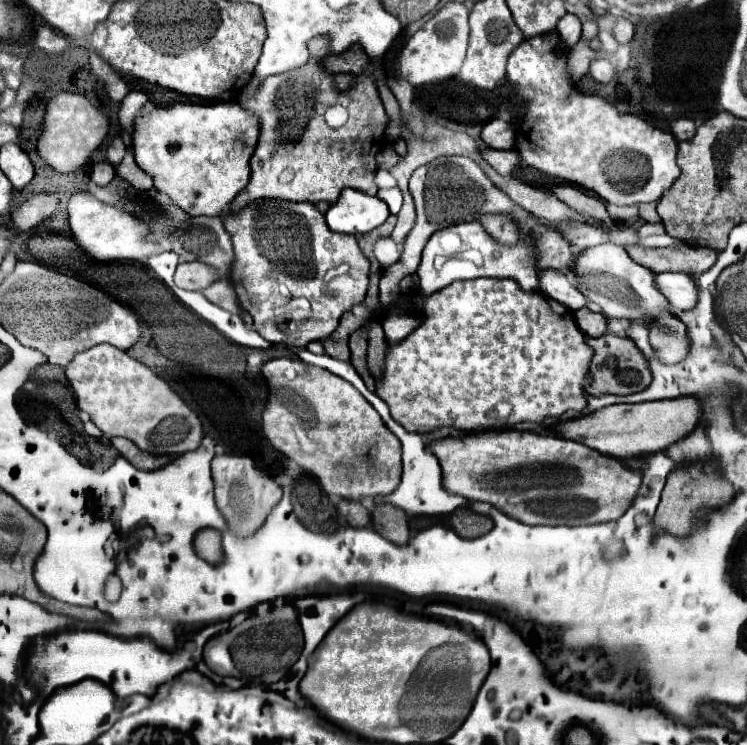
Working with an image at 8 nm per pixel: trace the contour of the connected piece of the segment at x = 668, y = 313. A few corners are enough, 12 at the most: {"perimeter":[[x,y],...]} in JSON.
{"perimeter":[[622,246],[584,250],[578,290],[612,318],[642,320],[656,360],[678,364],[688,330],[656,272]]}

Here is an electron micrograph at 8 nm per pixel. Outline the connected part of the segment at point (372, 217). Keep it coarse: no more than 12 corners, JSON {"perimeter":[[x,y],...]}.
{"perimeter":[[344,188],[326,212],[334,232],[360,236],[386,222],[378,196]]}

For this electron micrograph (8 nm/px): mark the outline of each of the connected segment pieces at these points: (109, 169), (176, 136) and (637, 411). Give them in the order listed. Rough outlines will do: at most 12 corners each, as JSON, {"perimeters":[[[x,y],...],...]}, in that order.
{"perimeters":[[[108,160],[96,162],[90,180],[108,186],[116,176]],[[236,102],[136,118],[136,164],[192,216],[250,178],[256,120]],[[698,396],[614,404],[558,432],[628,460],[696,430]]]}

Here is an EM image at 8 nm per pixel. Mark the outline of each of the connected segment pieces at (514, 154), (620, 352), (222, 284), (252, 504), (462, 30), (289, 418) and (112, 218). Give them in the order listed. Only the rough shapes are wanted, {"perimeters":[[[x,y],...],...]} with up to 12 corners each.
{"perimeters":[[[482,150],[486,162],[510,178],[520,166],[518,150]],[[588,338],[592,396],[634,394],[652,382],[628,338]],[[216,280],[204,296],[220,308],[240,314],[230,280]],[[248,456],[212,460],[216,506],[240,538],[282,488]],[[448,2],[408,40],[400,72],[422,86],[458,76],[470,36]],[[266,362],[266,438],[330,498],[388,496],[400,440],[356,388]],[[86,192],[68,202],[76,244],[98,262],[160,252],[148,226]]]}

